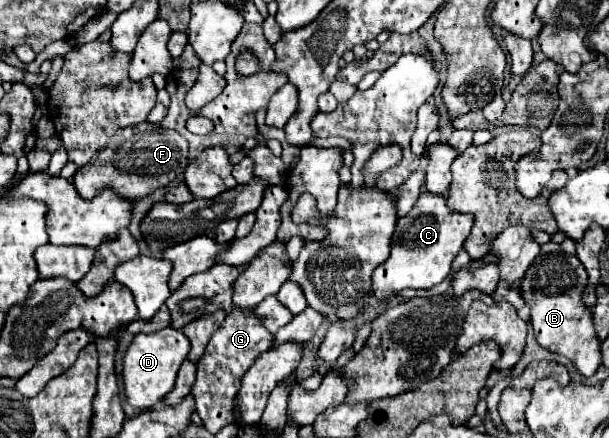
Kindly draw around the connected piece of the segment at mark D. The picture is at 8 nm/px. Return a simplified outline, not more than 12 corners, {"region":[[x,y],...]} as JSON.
{"region":[[180,329],[138,333],[124,355],[128,403],[164,399],[190,351]]}

